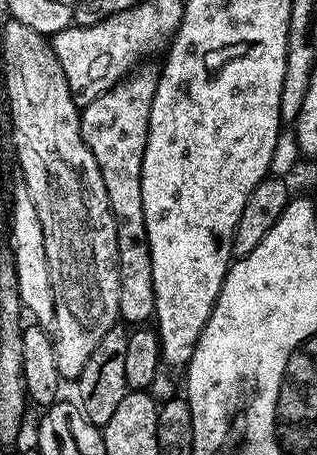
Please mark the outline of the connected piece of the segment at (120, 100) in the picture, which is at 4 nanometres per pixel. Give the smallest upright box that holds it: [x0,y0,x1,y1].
[80,66,160,325]

